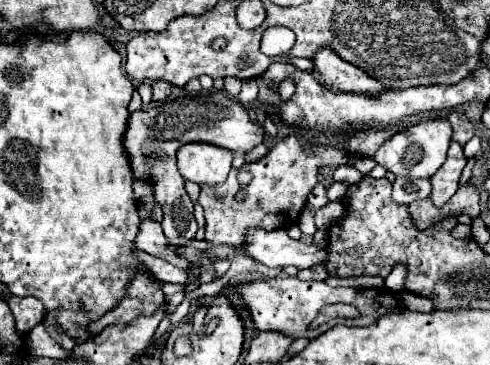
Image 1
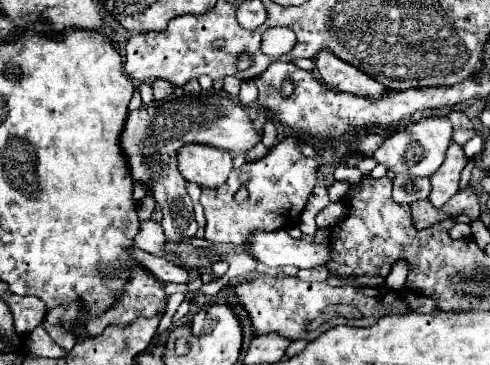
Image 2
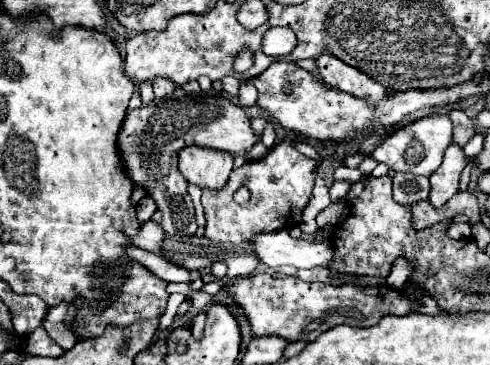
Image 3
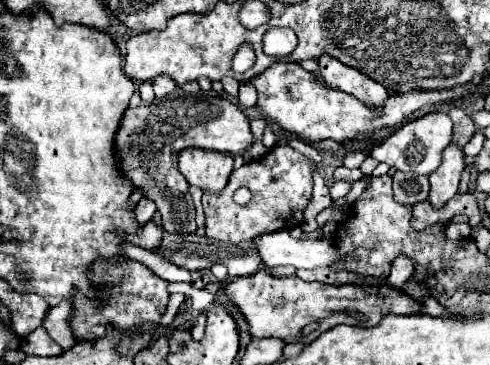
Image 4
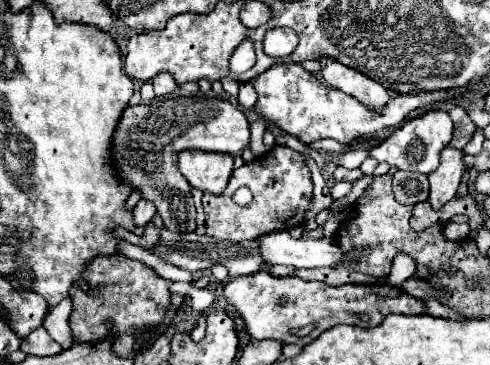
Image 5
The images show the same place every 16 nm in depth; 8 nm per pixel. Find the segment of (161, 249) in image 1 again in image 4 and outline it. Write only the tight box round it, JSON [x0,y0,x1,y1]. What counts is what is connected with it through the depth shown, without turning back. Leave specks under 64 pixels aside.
[118,224,160,250]

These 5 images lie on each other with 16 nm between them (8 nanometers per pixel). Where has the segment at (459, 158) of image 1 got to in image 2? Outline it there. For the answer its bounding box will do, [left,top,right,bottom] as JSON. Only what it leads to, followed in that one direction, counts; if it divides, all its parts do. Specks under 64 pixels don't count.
[430,144,468,208]

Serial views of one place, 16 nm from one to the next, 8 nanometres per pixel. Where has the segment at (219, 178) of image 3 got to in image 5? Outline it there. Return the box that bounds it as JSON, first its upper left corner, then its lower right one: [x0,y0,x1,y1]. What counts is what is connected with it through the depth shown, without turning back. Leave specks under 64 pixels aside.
[178,150,232,196]

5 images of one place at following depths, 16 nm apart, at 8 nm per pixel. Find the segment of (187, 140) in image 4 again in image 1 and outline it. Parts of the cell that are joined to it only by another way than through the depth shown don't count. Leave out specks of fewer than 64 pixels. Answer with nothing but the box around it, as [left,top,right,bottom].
[124,92,264,244]

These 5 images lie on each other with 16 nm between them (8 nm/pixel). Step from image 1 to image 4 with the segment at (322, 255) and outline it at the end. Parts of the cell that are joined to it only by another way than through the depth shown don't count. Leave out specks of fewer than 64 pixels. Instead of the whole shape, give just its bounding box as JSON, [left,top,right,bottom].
[256,230,340,268]

